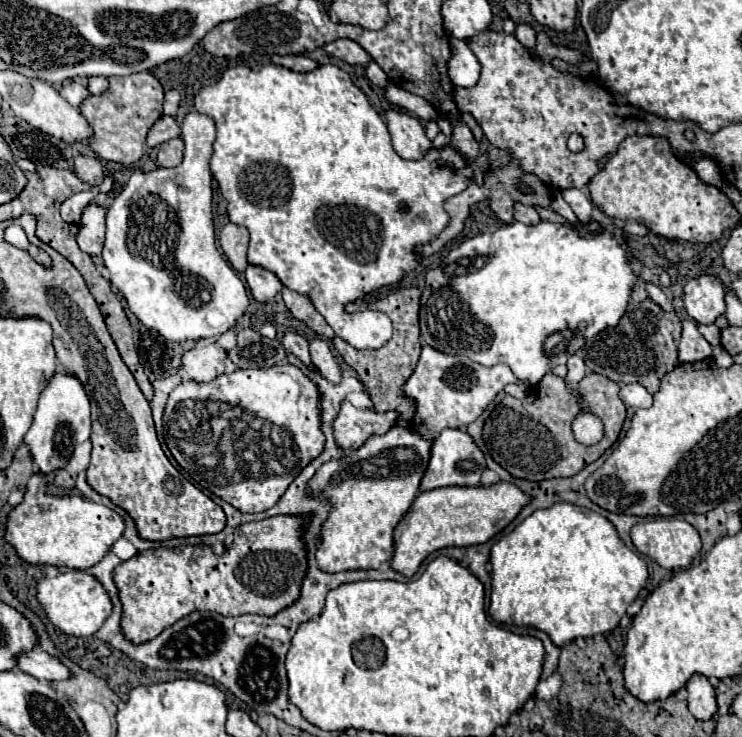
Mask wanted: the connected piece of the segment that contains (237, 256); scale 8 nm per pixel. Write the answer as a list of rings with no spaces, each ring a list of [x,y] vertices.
[[[227,223],[219,231],[219,243],[225,255],[229,257],[231,265],[237,271],[245,271],[247,267],[247,245],[249,245],[249,231],[243,225]]]

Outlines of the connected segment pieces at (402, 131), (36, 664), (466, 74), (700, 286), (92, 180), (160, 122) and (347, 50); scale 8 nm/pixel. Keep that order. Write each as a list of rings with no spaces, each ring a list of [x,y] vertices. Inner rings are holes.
[[[387,109],[385,119],[391,131],[393,149],[403,159],[421,159],[429,151],[431,141],[427,139],[425,129],[421,127],[417,117],[409,113],[401,113],[397,109]]]
[[[41,647],[21,653],[19,659],[19,669],[37,677],[39,681],[63,681],[69,679],[73,673],[67,665],[63,665],[57,657],[45,653]]]
[[[449,37],[449,47],[451,47],[451,57],[447,61],[447,67],[453,85],[473,87],[481,75],[479,59],[469,49],[469,45],[457,37]]]
[[[701,275],[685,285],[683,297],[685,311],[697,323],[703,325],[715,323],[715,319],[725,313],[723,297],[725,297],[723,283],[713,275]]]
[[[79,155],[79,157],[75,157],[73,169],[79,179],[87,181],[93,187],[99,187],[103,183],[103,163],[97,157]]]
[[[163,115],[155,121],[155,125],[147,133],[147,145],[155,147],[161,145],[173,137],[179,137],[179,127],[171,115]]]
[[[337,39],[337,41],[327,43],[323,49],[327,53],[347,61],[349,65],[369,65],[373,61],[371,55],[359,43],[355,43],[353,39]]]

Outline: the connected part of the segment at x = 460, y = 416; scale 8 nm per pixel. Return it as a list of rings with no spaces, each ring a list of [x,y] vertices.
[[[423,345],[419,363],[413,371],[413,375],[403,385],[403,393],[407,397],[413,397],[417,403],[415,417],[411,421],[411,429],[417,431],[425,439],[435,439],[443,429],[463,429],[469,423],[473,423],[487,405],[495,399],[495,395],[507,385],[507,383],[521,383],[529,385],[513,375],[509,365],[497,363],[493,367],[485,367],[477,361],[471,361],[465,355],[447,355],[431,345]]]

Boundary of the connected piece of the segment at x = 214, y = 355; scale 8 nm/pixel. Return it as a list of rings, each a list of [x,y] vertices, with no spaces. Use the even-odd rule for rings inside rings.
[[[215,343],[199,345],[183,355],[183,373],[193,381],[211,381],[217,375],[225,373],[229,355]]]

